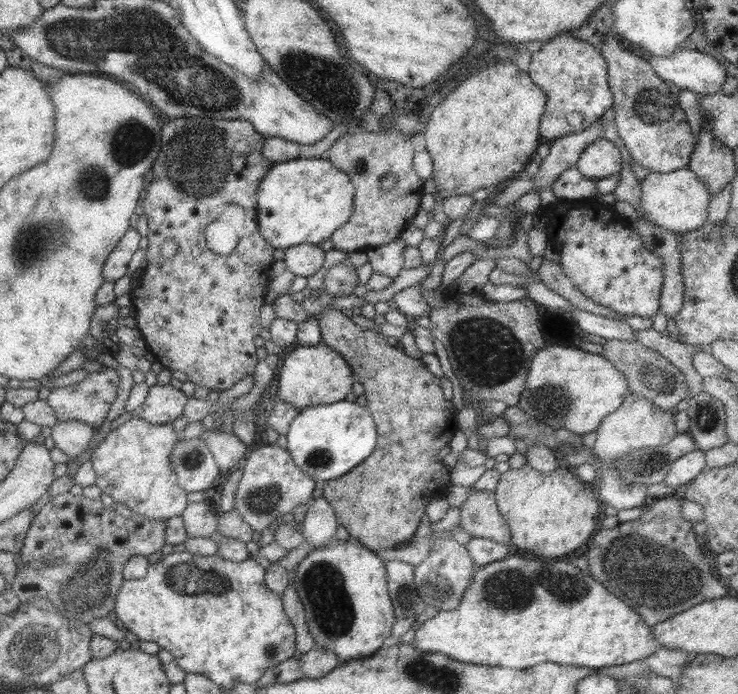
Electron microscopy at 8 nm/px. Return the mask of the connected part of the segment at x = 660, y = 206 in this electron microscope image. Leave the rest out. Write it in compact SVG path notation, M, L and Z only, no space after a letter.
M687 167L666 172L648 174L641 182L640 206L642 215L666 230L676 233L690 232L706 225L708 220L708 206L711 194L706 188L706 183Z

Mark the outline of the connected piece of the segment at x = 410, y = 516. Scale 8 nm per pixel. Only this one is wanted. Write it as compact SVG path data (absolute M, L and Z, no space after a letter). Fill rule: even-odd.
M324 309L317 319L323 341L346 359L355 380L363 384L368 400L366 408L377 424L376 448L369 458L344 476L326 481L321 495L333 506L338 522L367 549L379 551L399 548L401 544L409 544L414 540L428 504L434 498L447 496L451 470L437 456L442 448L450 445L454 433L459 430L457 409L451 400L446 400L440 385L441 378L429 371L420 358L410 357L404 350L396 349L387 343L382 334L360 327L341 310Z

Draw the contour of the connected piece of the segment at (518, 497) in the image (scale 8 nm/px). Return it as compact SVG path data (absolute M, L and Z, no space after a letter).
M528 463L501 474L495 488L497 509L511 528L511 545L517 552L534 552L540 557L558 558L584 546L596 532L600 502L590 485L566 466L543 473Z

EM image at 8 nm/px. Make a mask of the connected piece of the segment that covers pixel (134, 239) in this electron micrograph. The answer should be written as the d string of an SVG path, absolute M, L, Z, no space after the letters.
M135 228L127 229L122 240L114 247L114 250L108 255L104 264L103 276L106 281L117 281L126 276L129 262L132 260L132 254L138 250L138 242L142 236Z

